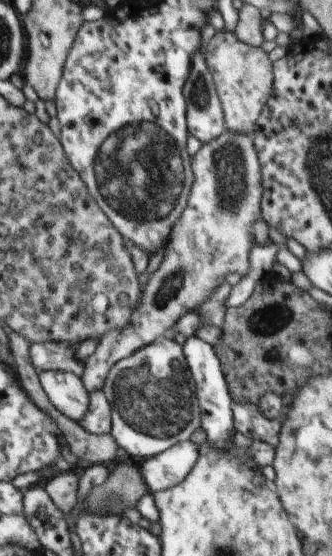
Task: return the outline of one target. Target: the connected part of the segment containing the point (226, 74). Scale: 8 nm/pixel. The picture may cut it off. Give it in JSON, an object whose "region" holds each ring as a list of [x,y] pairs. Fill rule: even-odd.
{"region":[[[224,30],[216,33],[208,44],[205,61],[211,70],[215,87],[231,131],[252,134],[260,113],[273,91],[273,62],[262,47],[253,47]]]}

